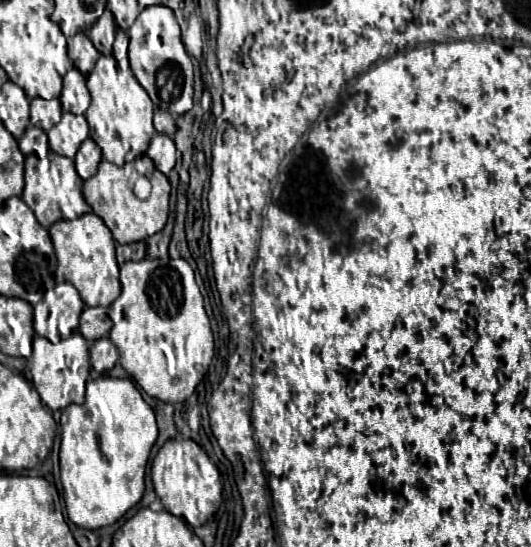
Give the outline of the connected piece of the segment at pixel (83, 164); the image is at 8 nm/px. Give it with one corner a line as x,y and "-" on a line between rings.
92,139
84,141
84,145
80,145
80,149
78,149
76,157
74,157
76,171
78,171
78,175
80,175
82,179
92,177
92,175
96,173
98,165
100,165
100,161
102,161
100,147
98,147

